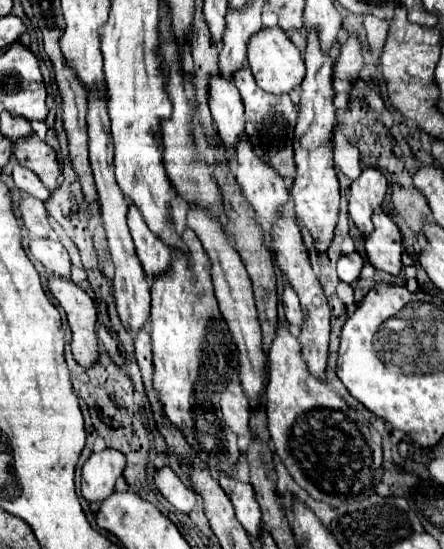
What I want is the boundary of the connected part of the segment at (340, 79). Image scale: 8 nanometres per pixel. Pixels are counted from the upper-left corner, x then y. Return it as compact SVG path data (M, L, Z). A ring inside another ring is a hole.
M350 36L346 46L340 52L340 58L336 60L334 90L348 94L352 88L352 78L362 70L362 66L364 66L364 62L362 62L362 54L360 54L360 42L356 36Z

